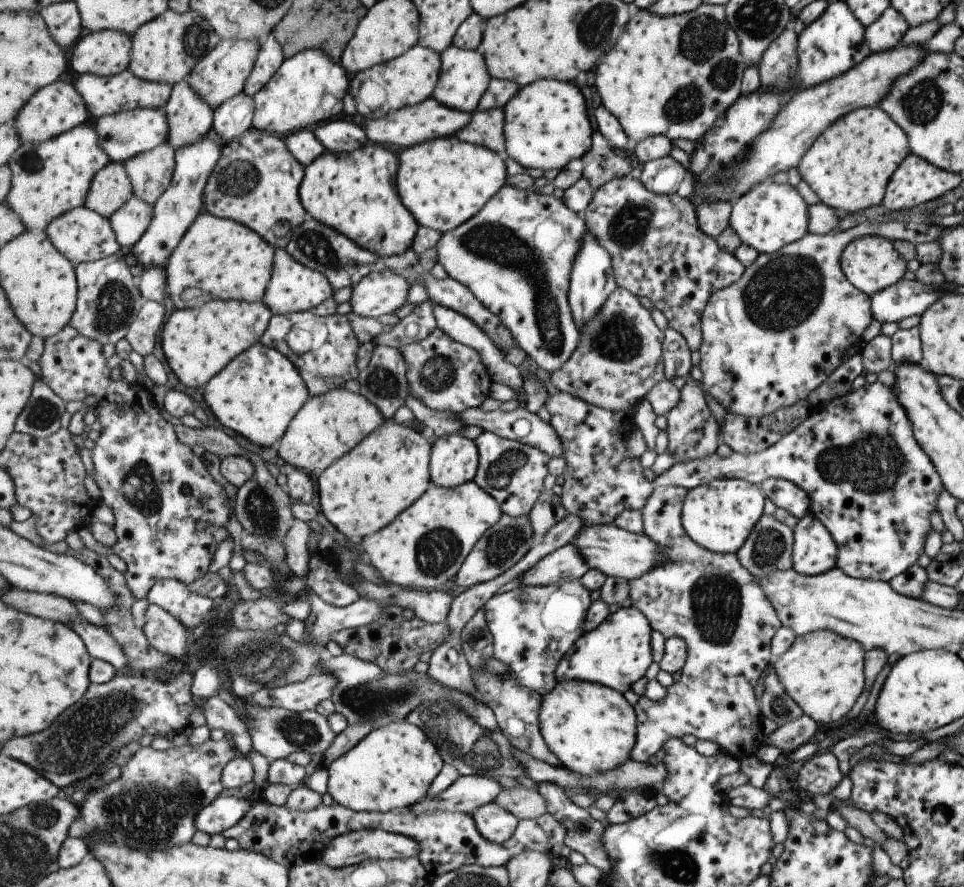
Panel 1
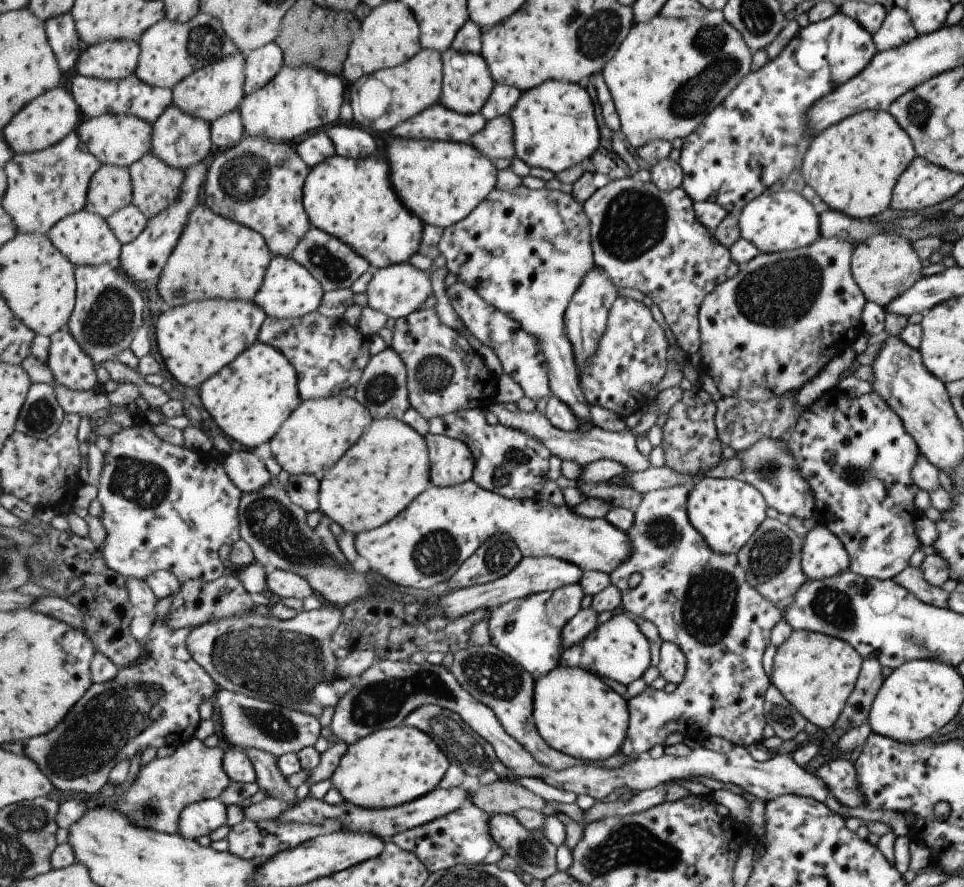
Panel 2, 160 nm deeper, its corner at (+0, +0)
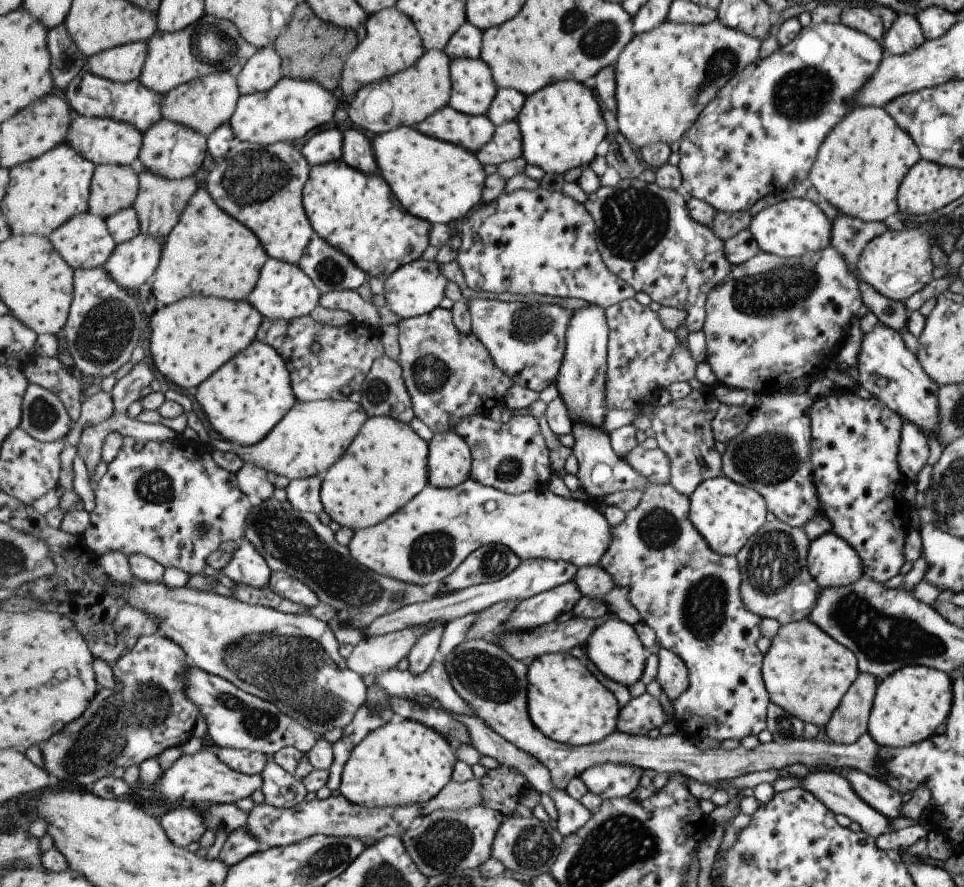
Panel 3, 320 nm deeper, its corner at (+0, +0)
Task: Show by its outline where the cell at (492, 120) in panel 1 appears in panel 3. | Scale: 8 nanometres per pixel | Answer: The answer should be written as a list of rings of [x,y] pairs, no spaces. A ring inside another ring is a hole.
[[[518,121],[506,122],[496,126],[493,140],[477,154],[483,164],[503,164],[524,156],[522,130]]]

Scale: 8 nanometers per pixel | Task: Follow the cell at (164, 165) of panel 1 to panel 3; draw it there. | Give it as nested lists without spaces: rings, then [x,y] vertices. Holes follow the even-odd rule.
[[[138,166],[140,175],[140,192],[134,207],[140,218],[141,234],[156,237],[163,241],[176,228],[181,220],[183,212],[188,208],[189,201],[199,189],[199,184],[194,177],[184,179],[168,179],[161,175],[156,175],[147,168]]]

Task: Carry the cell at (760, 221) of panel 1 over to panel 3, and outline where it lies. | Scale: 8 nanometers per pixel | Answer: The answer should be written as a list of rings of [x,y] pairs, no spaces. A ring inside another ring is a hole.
[[[807,198],[783,199],[763,208],[751,217],[747,230],[757,243],[758,250],[780,257],[800,257],[807,253],[821,252],[830,246],[831,222]]]

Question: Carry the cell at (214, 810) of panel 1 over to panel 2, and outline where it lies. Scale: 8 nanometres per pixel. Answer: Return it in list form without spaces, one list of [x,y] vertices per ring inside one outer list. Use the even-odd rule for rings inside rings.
[[[207,799],[189,805],[181,813],[178,833],[186,839],[201,838],[227,825],[227,805],[223,800]]]

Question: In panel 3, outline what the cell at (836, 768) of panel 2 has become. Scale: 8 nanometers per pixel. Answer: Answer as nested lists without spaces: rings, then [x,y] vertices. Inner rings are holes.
[[[851,769],[841,774],[850,782],[853,792],[884,817],[891,820],[901,816],[901,806],[905,799],[896,790],[890,789],[885,781],[881,782],[875,777]]]

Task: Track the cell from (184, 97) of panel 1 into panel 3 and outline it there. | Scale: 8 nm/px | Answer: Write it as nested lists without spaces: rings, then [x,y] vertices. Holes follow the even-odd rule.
[[[162,118],[144,134],[144,144],[138,158],[138,166],[142,165],[141,168],[147,168],[156,175],[168,179],[189,178],[201,170],[207,158],[207,151],[208,137],[204,134]]]

